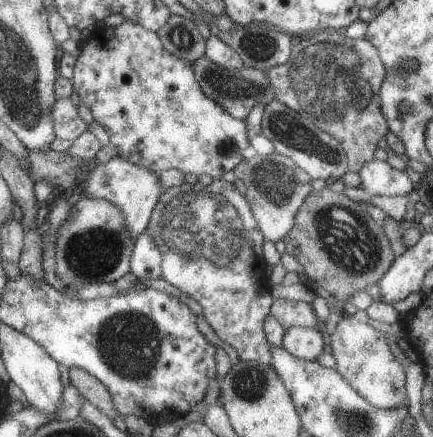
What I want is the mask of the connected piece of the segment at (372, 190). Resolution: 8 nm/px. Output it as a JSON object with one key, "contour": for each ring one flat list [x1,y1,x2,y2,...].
{"contour":[[372,160,358,172,364,192,375,196,405,196,415,189,404,171,392,169,386,162]]}

